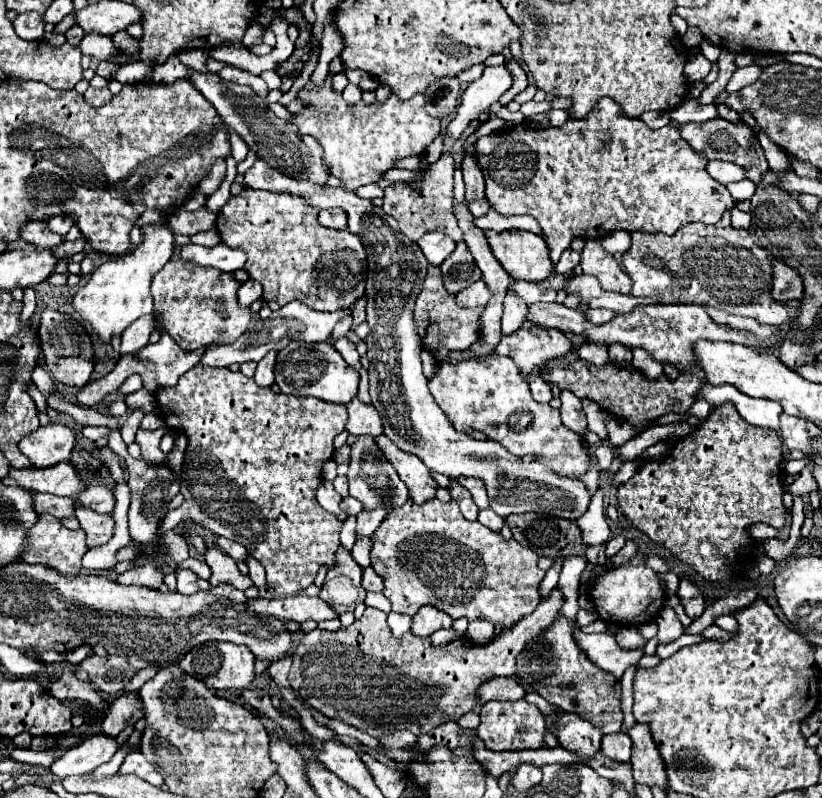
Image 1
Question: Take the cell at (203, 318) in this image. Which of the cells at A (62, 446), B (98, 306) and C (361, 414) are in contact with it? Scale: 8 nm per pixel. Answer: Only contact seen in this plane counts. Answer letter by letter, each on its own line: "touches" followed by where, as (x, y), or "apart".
A: apart
B: touches (150, 285)
C: apart

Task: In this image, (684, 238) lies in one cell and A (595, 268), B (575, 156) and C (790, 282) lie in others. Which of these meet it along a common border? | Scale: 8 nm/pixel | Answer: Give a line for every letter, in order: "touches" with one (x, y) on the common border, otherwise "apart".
A: touches (629, 277)
B: touches (680, 227)
C: touches (771, 284)

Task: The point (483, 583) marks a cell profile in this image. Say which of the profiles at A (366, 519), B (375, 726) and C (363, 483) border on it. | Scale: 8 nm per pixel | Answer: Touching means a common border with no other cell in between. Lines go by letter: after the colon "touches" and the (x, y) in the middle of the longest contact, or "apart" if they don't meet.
A: touches (380, 523)
B: touches (522, 617)
C: touches (399, 506)

